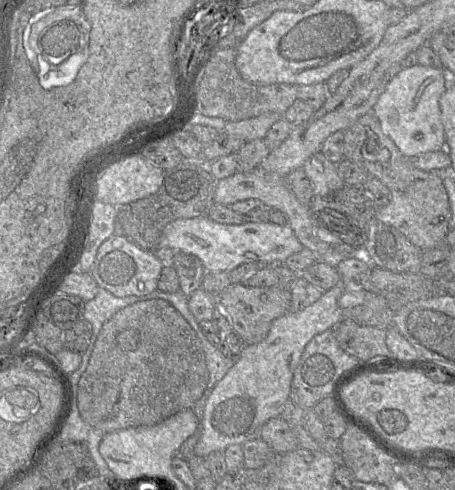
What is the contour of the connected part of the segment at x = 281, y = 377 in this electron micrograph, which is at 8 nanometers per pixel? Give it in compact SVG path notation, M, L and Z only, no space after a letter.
M362 254L341 260L336 265L340 280L333 288L325 291L307 308L287 312L275 319L262 341L245 345L205 404L202 433L194 449L195 455L207 457L213 452L223 452L230 445L242 445L246 441L259 438L262 426L268 420L281 416L290 401L294 372L306 345L314 336L335 328L344 319L344 311L338 306L338 299L344 292L364 290L359 283L359 276L366 274L371 266Z

